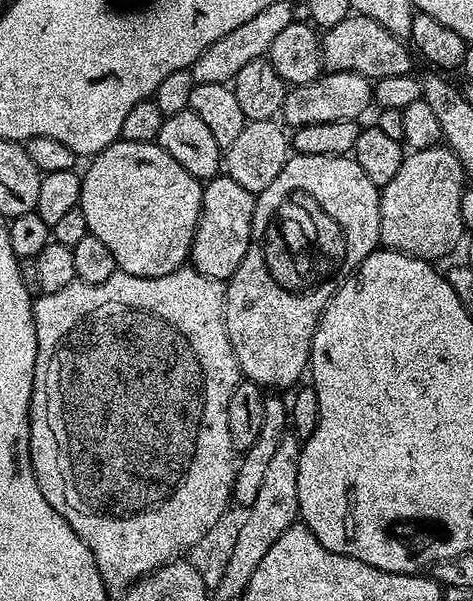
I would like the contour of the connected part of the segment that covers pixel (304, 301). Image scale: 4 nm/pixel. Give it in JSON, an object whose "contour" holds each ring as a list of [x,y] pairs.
{"contour":[[[290,154],[289,160],[283,165],[283,170],[267,189],[263,189],[256,196],[257,204],[253,210],[253,224],[251,225],[251,241],[247,245],[247,257],[235,269],[235,273],[225,283],[225,324],[227,325],[227,337],[231,341],[231,349],[237,358],[237,364],[241,367],[242,376],[250,383],[256,383],[262,389],[268,387],[292,388],[298,382],[301,374],[306,374],[309,366],[309,354],[313,338],[317,332],[317,323],[321,314],[325,312],[325,306],[331,301],[331,297],[341,284],[356,271],[366,257],[372,251],[378,250],[381,234],[379,233],[379,213],[381,212],[381,193],[379,188],[363,173],[363,168],[357,164],[356,159],[349,155],[299,155]]]}

